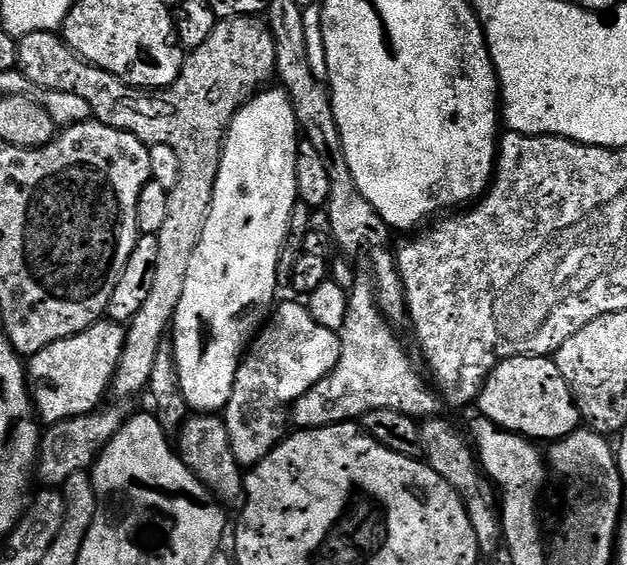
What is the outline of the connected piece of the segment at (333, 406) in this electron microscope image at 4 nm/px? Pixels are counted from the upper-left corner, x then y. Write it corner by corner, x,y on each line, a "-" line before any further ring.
355,279
348,292
350,305
340,333
342,349
330,375
316,382
308,394
292,405
295,429
327,428
330,424
357,421
372,410
396,410
415,418
430,418
438,408
438,396
422,384
408,353
398,341
399,333
387,324
378,308
378,298
369,279

